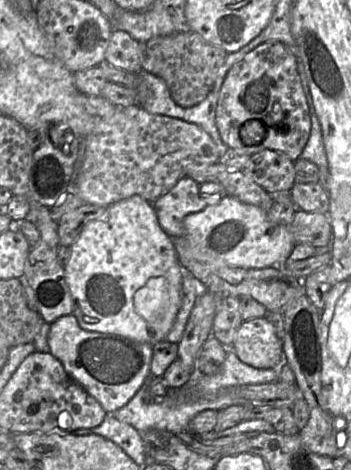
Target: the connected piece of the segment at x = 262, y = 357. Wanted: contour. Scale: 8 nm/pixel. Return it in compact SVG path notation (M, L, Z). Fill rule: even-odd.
M266 316L243 321L232 349L242 362L255 368L280 368L282 341Z

